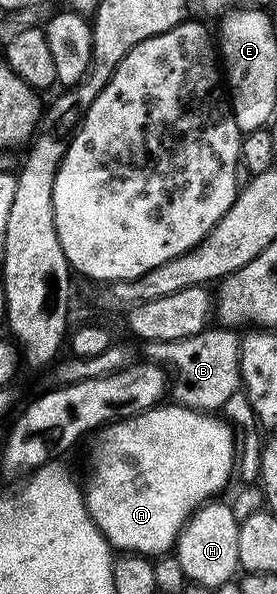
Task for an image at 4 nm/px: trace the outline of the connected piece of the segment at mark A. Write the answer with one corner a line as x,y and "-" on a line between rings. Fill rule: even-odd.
159,404
131,418
119,418
93,435
90,479
84,482
84,497
92,520
115,551
147,556
173,551
178,534
194,511
221,495
218,493
229,484
236,471
236,430
225,417
177,404
166,405

